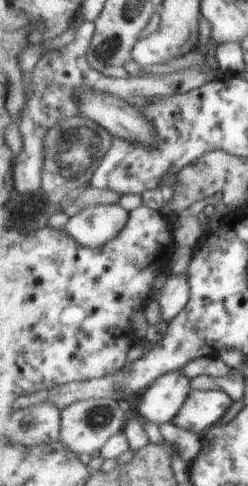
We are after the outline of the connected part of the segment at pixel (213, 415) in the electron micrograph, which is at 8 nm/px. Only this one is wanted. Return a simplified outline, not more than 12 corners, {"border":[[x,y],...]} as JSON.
{"border":[[192,390],[173,423],[203,437],[232,403]]}

